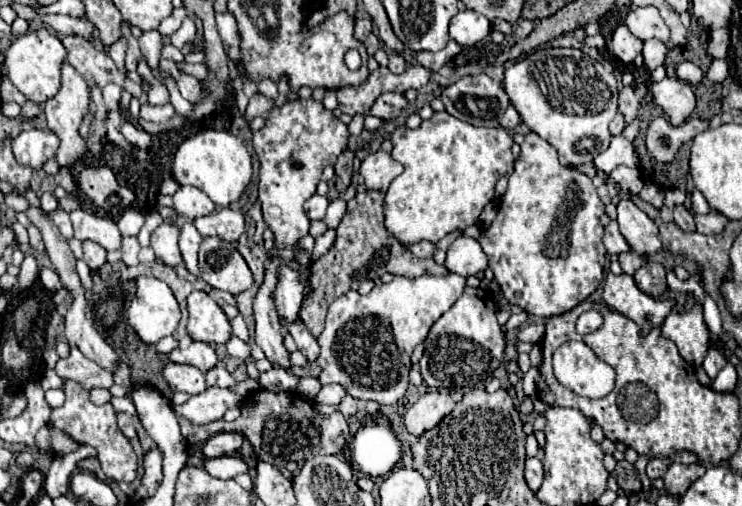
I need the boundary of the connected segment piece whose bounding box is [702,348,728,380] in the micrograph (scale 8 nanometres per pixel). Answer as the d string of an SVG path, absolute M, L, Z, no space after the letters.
M710 348L708 350L708 354L706 354L706 358L704 358L704 370L706 370L706 374L710 376L710 380L714 380L716 378L716 374L726 366L726 358L716 350L716 348Z

